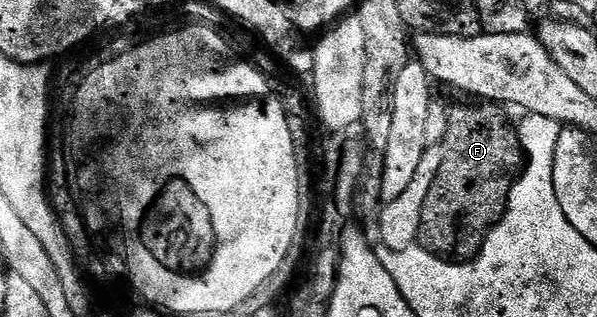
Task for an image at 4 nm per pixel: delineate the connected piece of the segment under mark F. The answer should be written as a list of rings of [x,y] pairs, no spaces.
[[[489,101],[477,105],[449,108],[440,173],[424,201],[418,243],[437,259],[469,261],[477,256],[488,232],[506,214],[506,199],[524,167],[522,143],[512,119],[510,123],[505,110]]]

